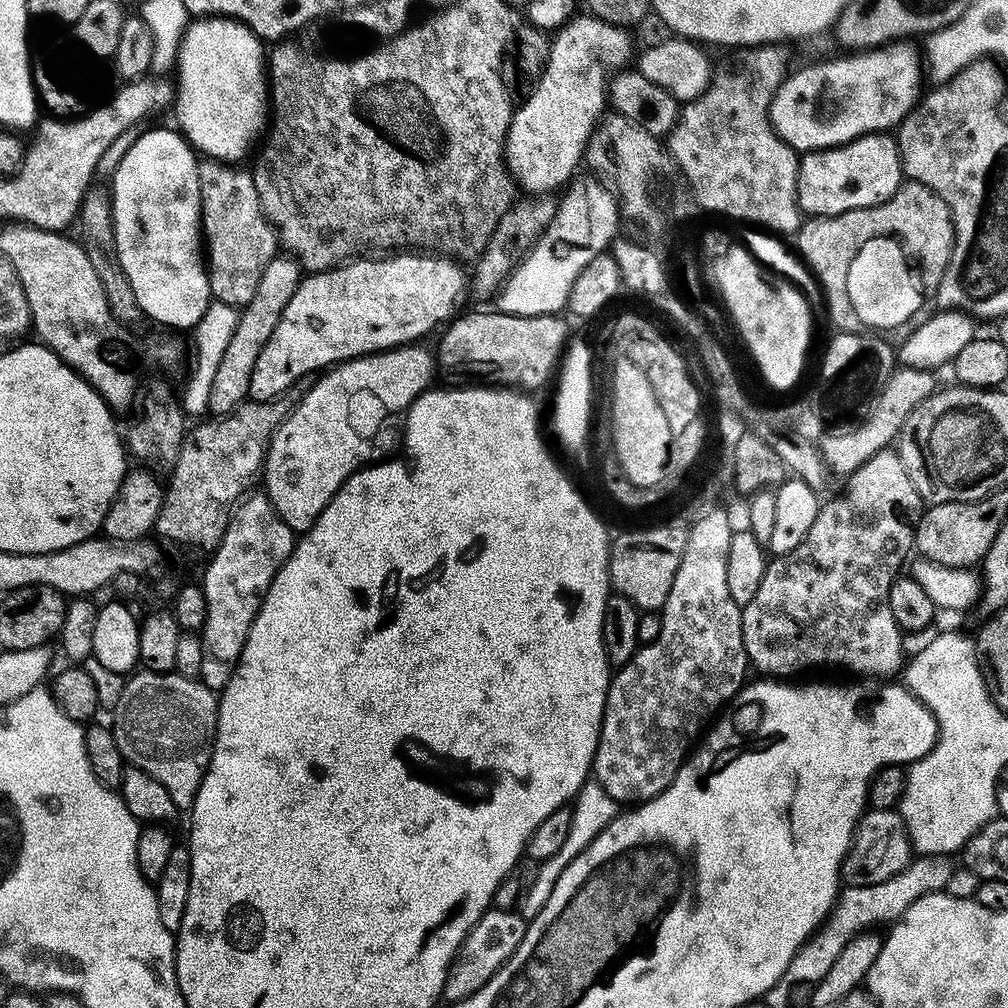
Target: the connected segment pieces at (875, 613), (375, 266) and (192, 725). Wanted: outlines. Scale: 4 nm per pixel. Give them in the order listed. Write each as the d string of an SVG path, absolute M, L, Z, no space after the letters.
M885 450L883 452L879 452L878 454L874 454L874 458L870 458L863 466L861 466L857 472L852 473L851 476L847 477L846 484L848 484L848 489L845 490L844 496L840 496L837 500L832 500L829 502L821 503L820 513L816 515L816 521L814 522L814 526L810 526L810 530L808 531L808 537L800 543L800 545L795 548L793 552L788 553L787 556L777 556L775 558L769 559L768 561L768 569L766 570L766 574L762 574L762 582L758 585L758 594L754 594L754 598L750 598L750 602L746 602L742 605L740 610L740 625L742 626L742 642L744 643L744 649L746 650L746 654L748 655L748 663L751 665L753 669L756 668L768 678L792 678L795 672L804 672L807 668L820 668L825 664L828 668L845 668L848 672L857 672L857 677L860 678L875 678L877 681L884 682L889 678L896 678L901 675L902 669L906 664L906 655L904 656L904 640L905 637L902 635L902 631L898 622L894 620L894 616L891 614L890 610L890 602L888 601L888 595L890 594L890 588L892 581L896 579L898 573L901 571L900 568L900 559L903 558L904 555L907 554L908 548L913 547L914 544L914 526L920 523L920 517L922 513L925 511L926 505L924 500L918 494L918 490L914 490L914 482L910 482L910 474L906 474L906 466L902 464L902 458L900 457L899 451L896 450Z
M408 250L383 258L357 258L339 268L305 275L298 290L294 290L294 298L286 302L270 342L258 354L254 374L250 374L249 397L273 400L303 376L357 356L411 345L419 341L419 336L447 325L457 315L456 307L470 284L460 268L463 267L449 257Z
M136 670L127 677L124 689L116 700L116 713L110 719L110 727L118 742L118 750L133 768L146 770L150 778L158 778L166 786L177 810L191 809L194 798L202 786L202 778L212 761L212 747L216 741L218 722L218 696L199 679L191 680L170 672L146 672Z

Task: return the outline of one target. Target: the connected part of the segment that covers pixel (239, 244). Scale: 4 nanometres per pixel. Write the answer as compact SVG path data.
M201 159L197 163L200 187L200 226L206 245L208 290L212 300L242 310L254 298L262 270L278 254L276 228L266 218L254 190L251 171L228 162Z

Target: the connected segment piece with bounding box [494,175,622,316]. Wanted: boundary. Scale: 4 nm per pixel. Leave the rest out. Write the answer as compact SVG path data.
M591 175L582 176L567 185L563 193L565 196L559 199L550 226L546 226L536 244L496 293L495 311L511 316L551 316L563 313L568 306L574 278L578 278L578 274L582 274L582 270L586 270L594 258L609 251L618 236L616 227L622 224L620 205L615 192L607 183Z

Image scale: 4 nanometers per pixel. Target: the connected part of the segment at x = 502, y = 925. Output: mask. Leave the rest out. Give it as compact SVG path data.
M491 907L478 918L478 922L466 934L460 949L456 951L456 957L452 960L452 965L448 967L446 982L444 983L445 1001L449 1000L449 1005L456 1005L460 1000L470 998L470 994L478 994L494 974L503 964L518 950L522 938L526 938L528 921L516 910L502 910L498 907Z

